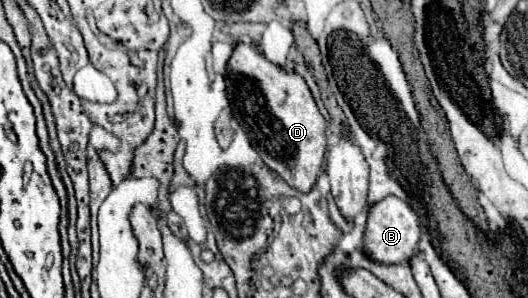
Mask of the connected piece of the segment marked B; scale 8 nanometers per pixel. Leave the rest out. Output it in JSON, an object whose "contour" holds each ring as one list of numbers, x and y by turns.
{"contour":[[387,196,381,202,371,206,369,218,365,224,363,242,365,242,365,248,369,250,369,256,375,262,399,264,399,262,409,260,415,254,415,246,419,242,419,236,421,236,421,230,419,230,417,214,403,200,399,200,395,196]]}

